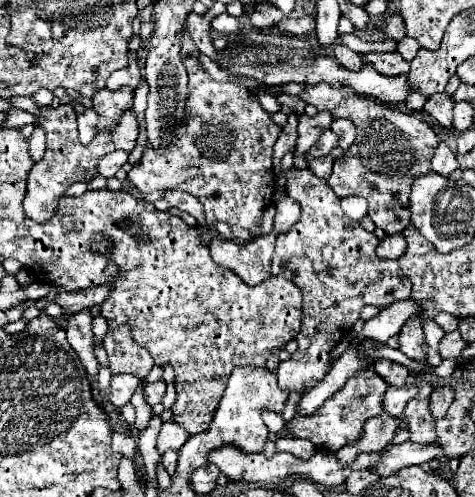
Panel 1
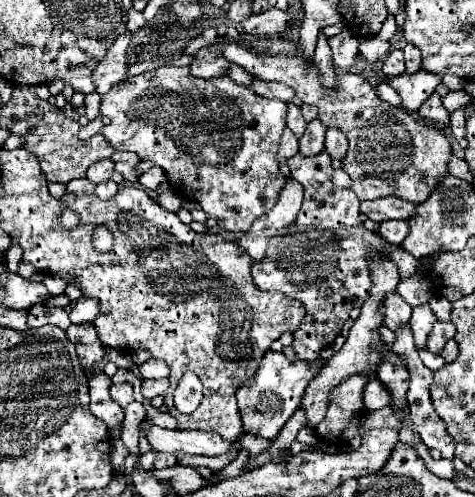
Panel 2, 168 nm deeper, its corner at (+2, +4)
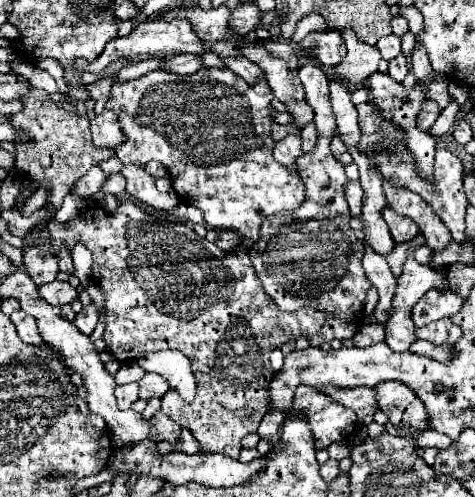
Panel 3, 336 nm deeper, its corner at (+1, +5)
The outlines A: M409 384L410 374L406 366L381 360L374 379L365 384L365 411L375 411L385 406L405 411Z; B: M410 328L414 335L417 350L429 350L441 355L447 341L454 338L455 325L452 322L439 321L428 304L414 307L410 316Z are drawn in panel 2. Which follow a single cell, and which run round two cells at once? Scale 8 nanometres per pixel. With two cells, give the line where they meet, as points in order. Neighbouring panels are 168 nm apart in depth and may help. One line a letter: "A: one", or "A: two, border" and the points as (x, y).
A: two, border (375, 377), (391, 393), (392, 405)
B: two, border (437, 319), (429, 331), (425, 344), (426, 349)

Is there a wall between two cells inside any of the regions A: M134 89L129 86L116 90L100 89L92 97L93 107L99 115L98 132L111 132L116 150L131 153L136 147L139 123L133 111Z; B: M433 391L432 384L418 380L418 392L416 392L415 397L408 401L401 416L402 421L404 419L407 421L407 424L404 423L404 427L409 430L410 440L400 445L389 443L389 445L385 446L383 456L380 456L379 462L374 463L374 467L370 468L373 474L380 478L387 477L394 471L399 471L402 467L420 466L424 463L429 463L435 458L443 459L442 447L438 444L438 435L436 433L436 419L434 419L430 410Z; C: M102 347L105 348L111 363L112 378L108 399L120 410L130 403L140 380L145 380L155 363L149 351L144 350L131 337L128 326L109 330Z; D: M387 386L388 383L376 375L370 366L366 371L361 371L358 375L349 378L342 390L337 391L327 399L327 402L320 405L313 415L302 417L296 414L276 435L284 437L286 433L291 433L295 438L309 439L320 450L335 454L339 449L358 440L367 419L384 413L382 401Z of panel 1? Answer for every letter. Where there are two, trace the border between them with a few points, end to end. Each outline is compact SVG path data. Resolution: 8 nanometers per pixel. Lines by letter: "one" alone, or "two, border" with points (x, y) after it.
A: two, border (132, 110), (128, 109), (121, 115), (112, 132)
B: two, border (410, 441), (424, 445), (431, 442), (437, 443)
C: two, border (112, 376), (120, 373), (130, 373), (139, 380)
D: one

